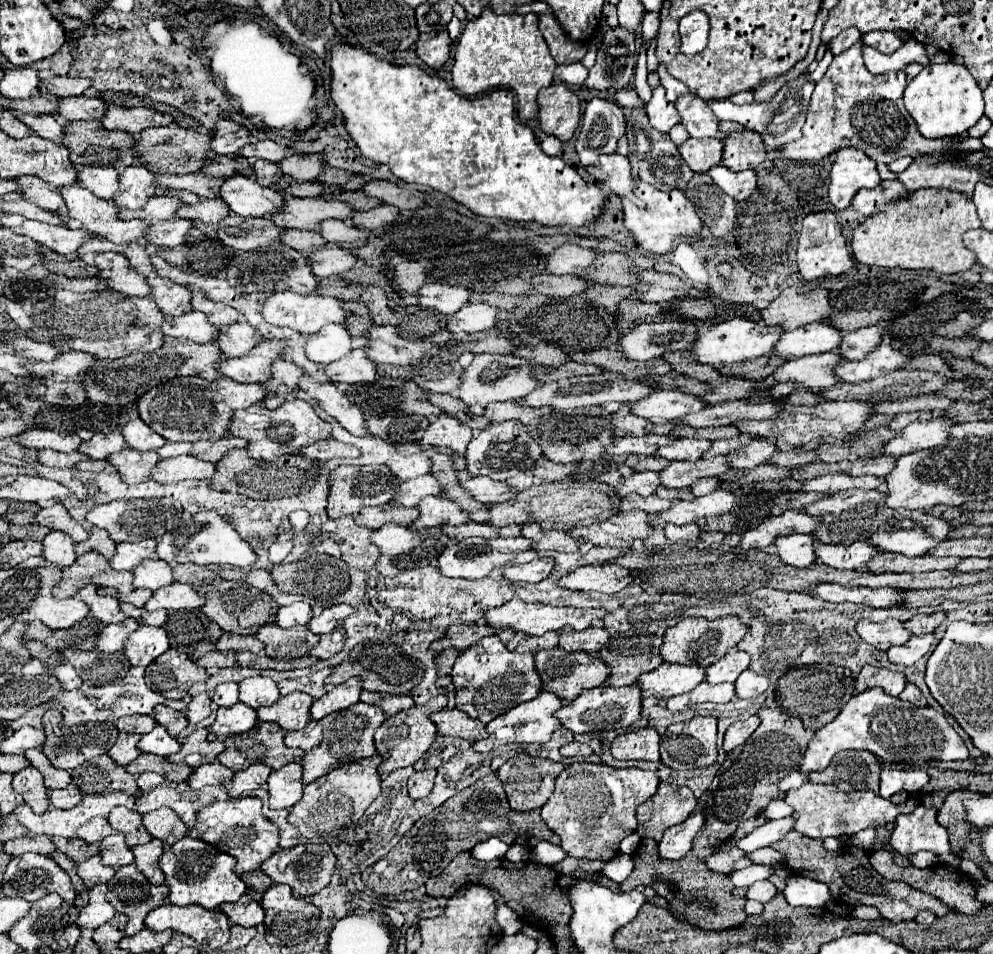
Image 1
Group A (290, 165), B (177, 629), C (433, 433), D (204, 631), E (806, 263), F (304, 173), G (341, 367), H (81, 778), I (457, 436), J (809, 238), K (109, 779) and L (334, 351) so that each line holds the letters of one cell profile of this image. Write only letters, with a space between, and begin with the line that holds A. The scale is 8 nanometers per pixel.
A F
B D
C I
E J
G
H K
L

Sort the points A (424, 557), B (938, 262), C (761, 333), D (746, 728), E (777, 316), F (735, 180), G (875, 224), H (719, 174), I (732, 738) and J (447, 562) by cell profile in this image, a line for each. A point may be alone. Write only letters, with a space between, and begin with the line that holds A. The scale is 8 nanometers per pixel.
A
B G
C
D I
E
F H
J

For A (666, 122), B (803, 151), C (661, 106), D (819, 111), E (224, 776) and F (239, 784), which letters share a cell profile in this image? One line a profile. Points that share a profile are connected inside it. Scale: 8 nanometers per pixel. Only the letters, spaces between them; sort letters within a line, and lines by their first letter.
A C
B D
E
F

